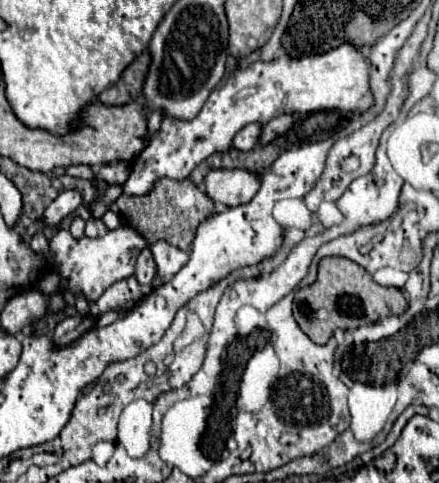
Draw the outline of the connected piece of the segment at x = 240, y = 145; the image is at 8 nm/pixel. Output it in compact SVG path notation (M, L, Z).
M251 123L251 125L245 125L235 137L233 137L233 147L239 149L239 151L251 151L257 141L259 141L259 133L261 133L261 125L257 123Z

